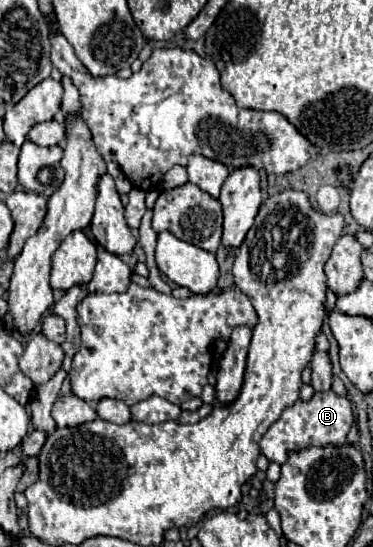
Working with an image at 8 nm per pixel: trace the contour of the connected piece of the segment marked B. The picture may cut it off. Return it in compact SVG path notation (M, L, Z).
M333 390L329 392L317 392L309 402L297 400L295 406L283 410L281 418L265 432L261 438L261 452L277 464L283 464L287 460L289 450L301 450L307 446L341 446L347 438L347 432L353 424L353 412L351 412L351 402L345 396L337 396Z

